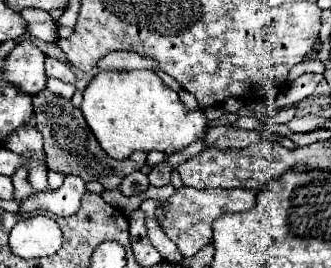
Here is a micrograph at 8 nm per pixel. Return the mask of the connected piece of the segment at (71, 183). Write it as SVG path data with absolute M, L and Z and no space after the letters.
M67 176L63 186L55 192L37 192L25 198L19 206L19 214L35 212L35 210L49 210L55 216L73 216L79 210L81 196L85 194L85 182L77 176Z

